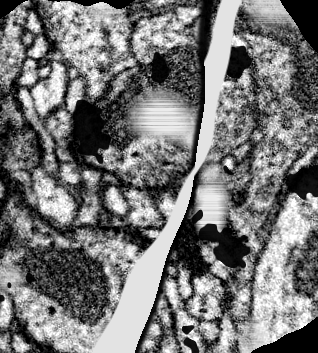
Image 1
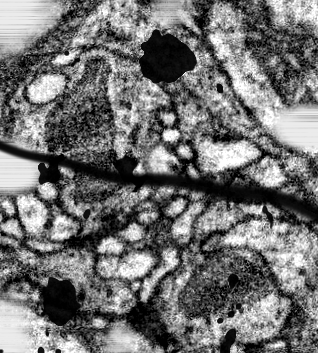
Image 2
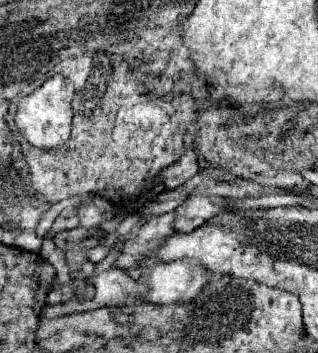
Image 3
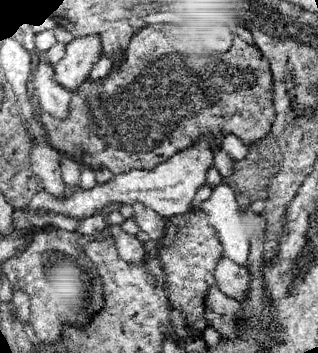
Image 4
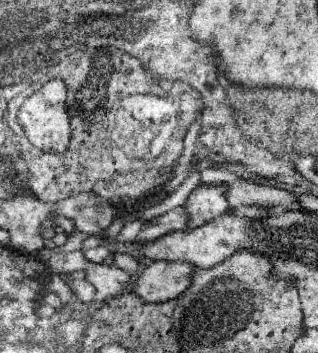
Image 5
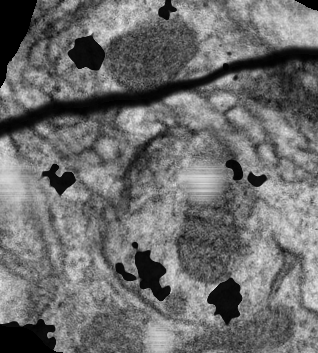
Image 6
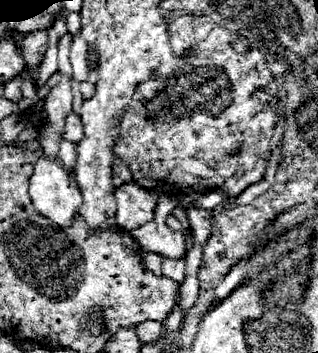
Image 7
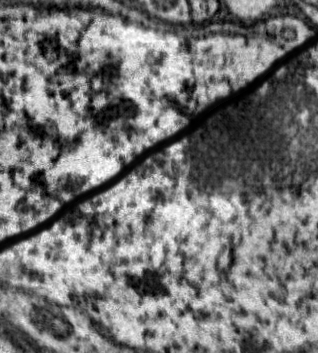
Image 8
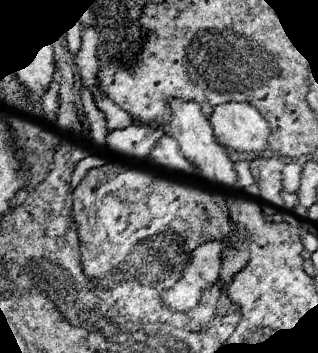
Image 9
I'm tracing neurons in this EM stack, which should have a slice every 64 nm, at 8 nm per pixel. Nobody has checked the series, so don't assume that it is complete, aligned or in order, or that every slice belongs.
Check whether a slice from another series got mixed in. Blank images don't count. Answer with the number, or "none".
8

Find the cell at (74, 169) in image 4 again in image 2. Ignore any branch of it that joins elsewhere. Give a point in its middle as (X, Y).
(110, 244)

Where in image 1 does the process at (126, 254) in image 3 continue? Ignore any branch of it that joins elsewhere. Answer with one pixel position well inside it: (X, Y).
(143, 214)

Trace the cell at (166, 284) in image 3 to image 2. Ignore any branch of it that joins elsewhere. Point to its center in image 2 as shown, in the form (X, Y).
(134, 266)

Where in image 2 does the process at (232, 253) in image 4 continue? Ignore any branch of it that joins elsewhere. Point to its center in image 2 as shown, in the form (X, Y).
(212, 155)

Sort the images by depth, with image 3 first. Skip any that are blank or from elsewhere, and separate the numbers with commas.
3, 5, 9, 7, 6, 1, 2, 4

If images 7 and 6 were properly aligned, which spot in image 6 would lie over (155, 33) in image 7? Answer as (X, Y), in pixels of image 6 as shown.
(279, 234)

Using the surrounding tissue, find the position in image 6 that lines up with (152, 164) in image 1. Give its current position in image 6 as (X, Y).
(161, 166)

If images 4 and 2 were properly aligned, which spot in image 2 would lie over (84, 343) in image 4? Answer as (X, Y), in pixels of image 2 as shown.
(286, 299)

